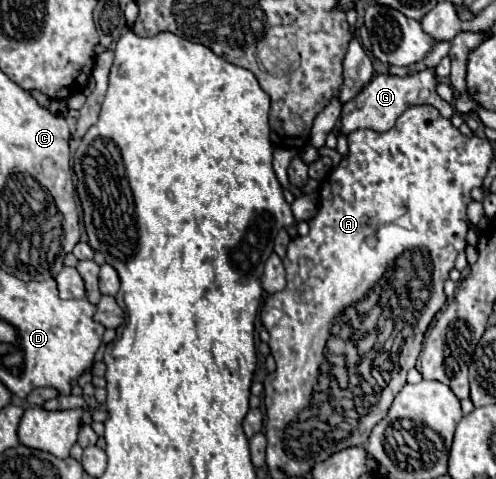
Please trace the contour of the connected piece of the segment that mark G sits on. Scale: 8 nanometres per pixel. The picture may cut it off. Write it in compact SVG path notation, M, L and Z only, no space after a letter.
M426 69L418 75L408 75L408 77L396 77L396 75L378 75L374 77L358 95L354 101L346 103L342 107L340 115L340 135L348 135L356 129L374 129L374 131L388 131L394 127L396 119L400 113L408 109L408 105L432 105L440 111L442 117L450 119L454 115L454 109L450 103L438 97L436 93L436 73L434 69Z

